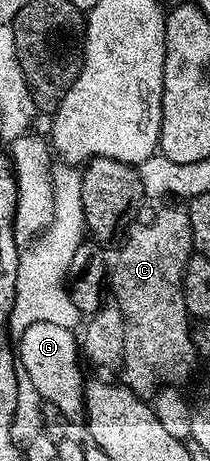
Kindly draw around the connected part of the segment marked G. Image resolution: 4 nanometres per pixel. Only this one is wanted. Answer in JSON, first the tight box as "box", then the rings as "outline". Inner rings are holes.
{"box":[16,321,86,421],"outline":[[[40,321],[21,330],[22,344],[17,344],[16,351],[20,356],[20,367],[32,377],[32,385],[36,393],[40,393],[43,403],[51,403],[60,408],[60,413],[68,421],[81,420],[86,406],[86,392],[80,361],[79,336],[64,325],[52,325],[48,321]]]}

